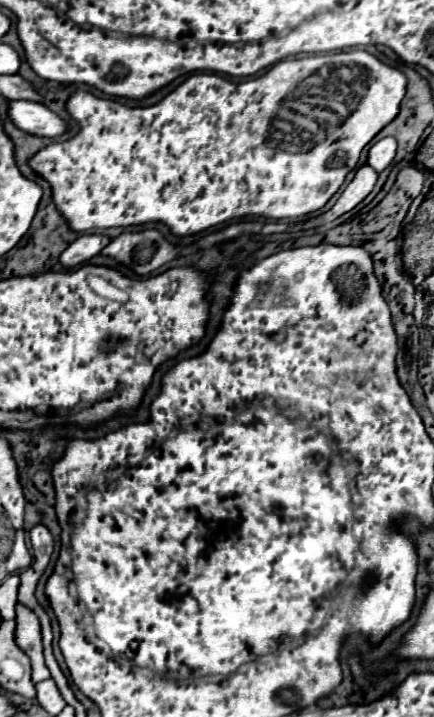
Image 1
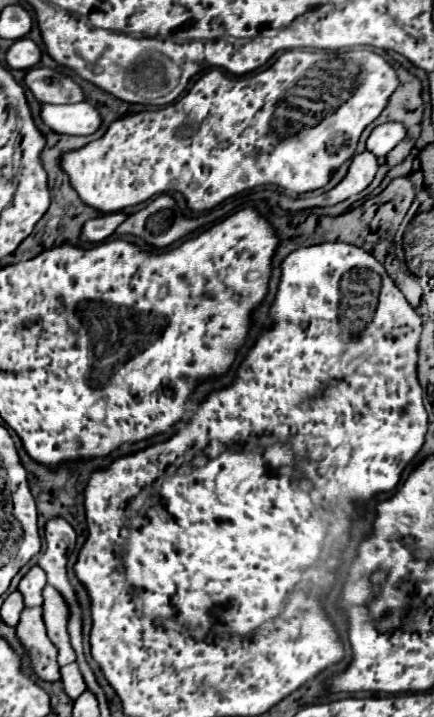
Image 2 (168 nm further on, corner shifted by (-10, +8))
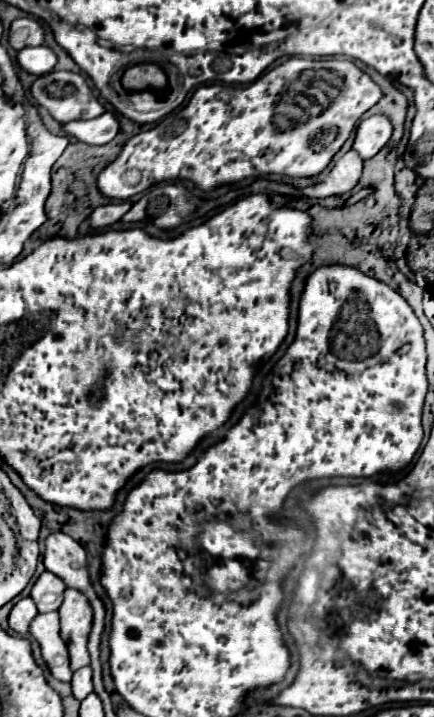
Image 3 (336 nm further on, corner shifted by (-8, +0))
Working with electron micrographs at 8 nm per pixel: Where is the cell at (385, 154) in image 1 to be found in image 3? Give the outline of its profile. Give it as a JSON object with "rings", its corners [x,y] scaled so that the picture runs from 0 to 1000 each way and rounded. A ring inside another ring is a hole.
{"rings":[[[866,159],[853,165],[834,165],[820,179],[816,209],[834,218],[834,223],[848,223],[880,209],[880,204],[899,195],[899,190],[903,190],[903,173],[889,162]]]}

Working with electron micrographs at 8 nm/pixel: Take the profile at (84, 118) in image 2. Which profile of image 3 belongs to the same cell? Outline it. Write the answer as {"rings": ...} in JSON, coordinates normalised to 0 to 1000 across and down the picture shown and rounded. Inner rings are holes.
{"rings":[[[240,156],[235,162],[212,165],[212,167],[175,167],[166,173],[147,173],[147,181],[152,187],[171,190],[175,195],[194,201],[235,204],[263,195],[263,190],[276,181],[276,173],[258,156]]]}

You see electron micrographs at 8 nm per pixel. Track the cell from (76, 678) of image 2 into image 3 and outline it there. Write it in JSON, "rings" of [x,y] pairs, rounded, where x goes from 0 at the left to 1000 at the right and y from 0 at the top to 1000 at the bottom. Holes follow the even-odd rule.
{"rings":[[[194,929],[184,934],[171,937],[166,943],[166,965],[180,976],[194,976],[207,965],[217,962],[217,954],[212,954],[212,932],[207,929]]]}

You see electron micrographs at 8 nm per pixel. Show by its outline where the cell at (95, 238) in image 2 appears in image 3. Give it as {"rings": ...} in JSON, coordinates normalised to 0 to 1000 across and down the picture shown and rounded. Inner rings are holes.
{"rings":[[[272,282],[272,285],[240,285],[226,287],[221,296],[212,296],[207,307],[212,307],[212,318],[240,318],[253,315],[263,310],[272,310],[295,293],[300,293],[300,282]]]}

